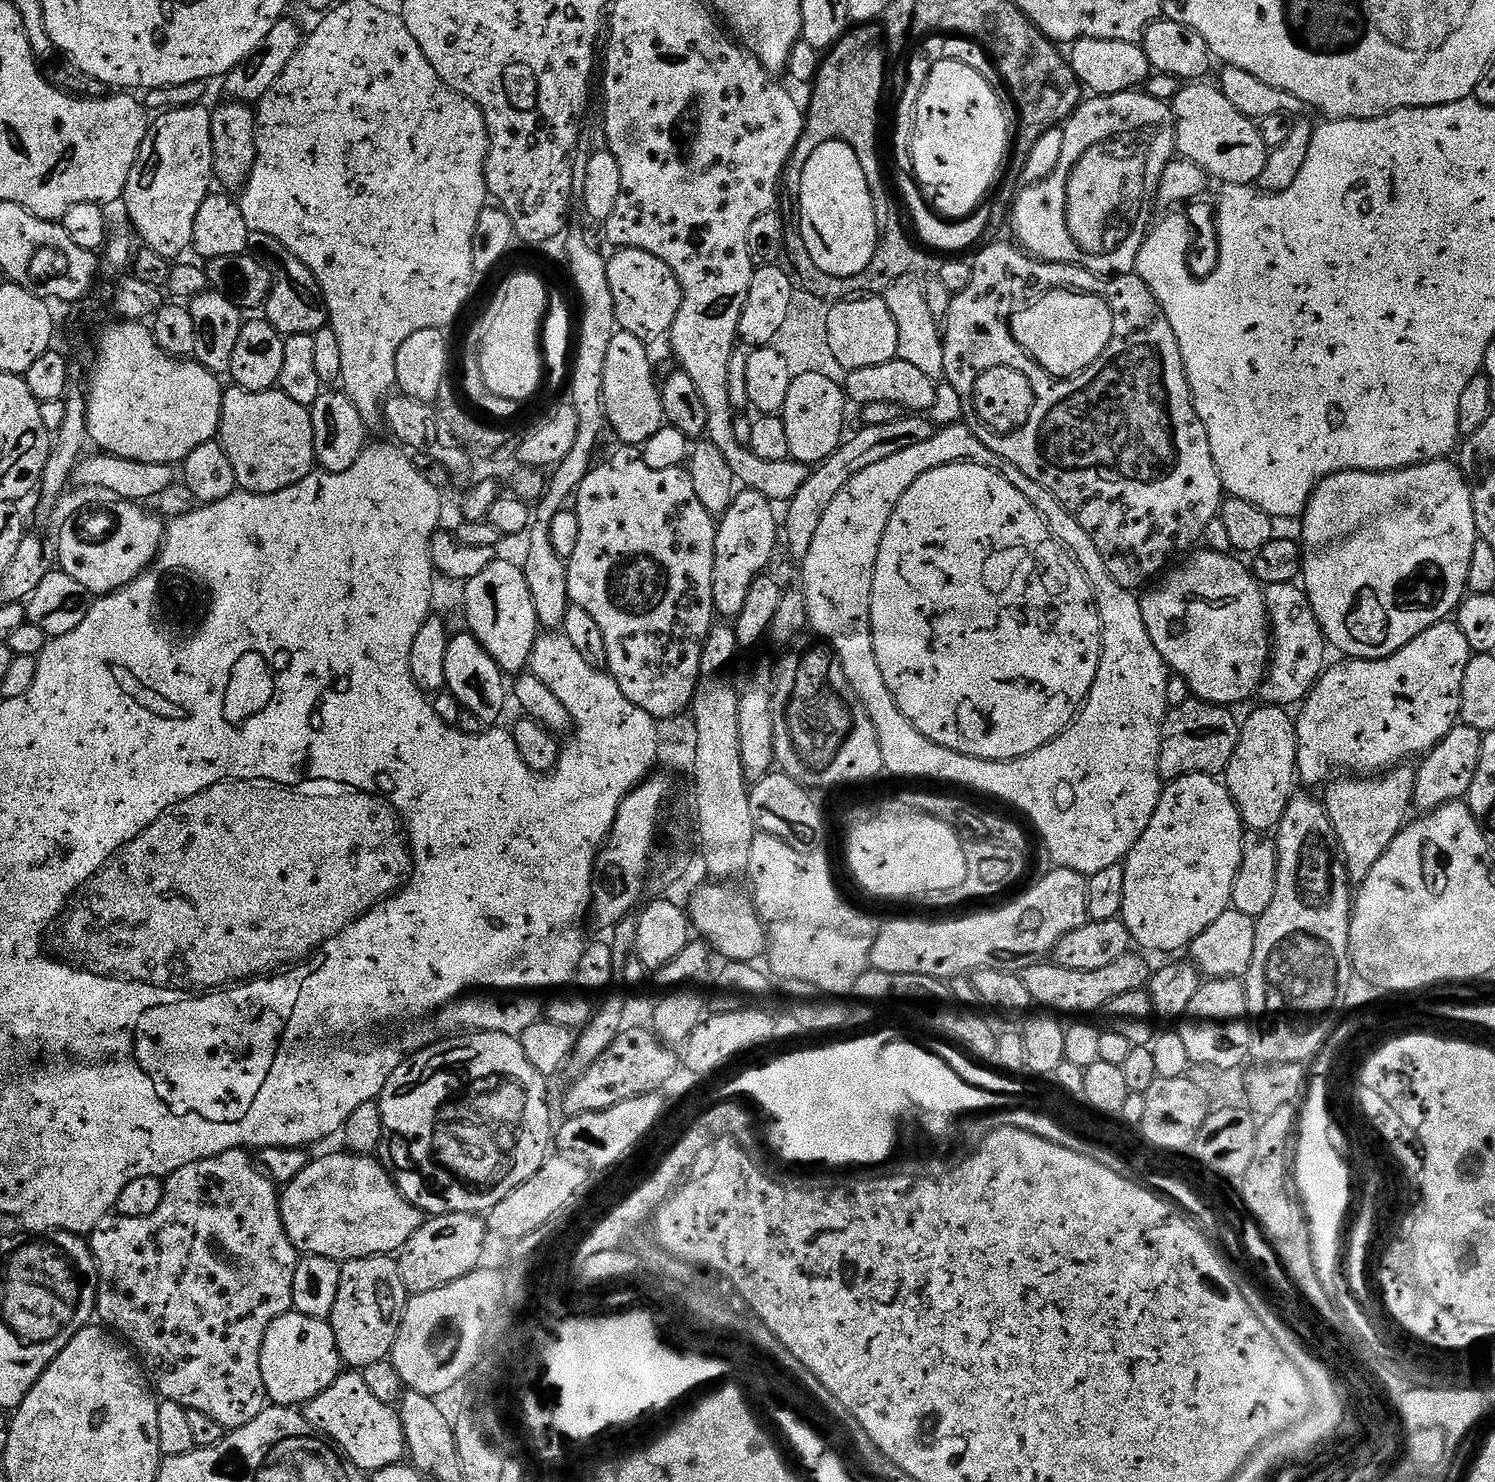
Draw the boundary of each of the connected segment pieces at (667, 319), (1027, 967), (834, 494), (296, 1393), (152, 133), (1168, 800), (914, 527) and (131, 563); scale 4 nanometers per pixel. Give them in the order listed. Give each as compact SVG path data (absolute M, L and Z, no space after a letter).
M621 248L607 257L608 281L610 294L614 294L614 310L619 331L634 334L634 338L645 342L660 340L672 332L674 322L678 318L678 310L682 306L682 286L662 262L662 258L654 258L654 254L646 254L646 250L637 248Z
M1129 954L1118 958L1118 962L1113 962L1111 966L1105 966L1102 970L1066 970L1059 968L1054 962L1028 962L1023 965L1024 969L1019 969L1018 975L1020 981L1026 986L1026 994L1030 994L1032 1004L1038 1006L1041 1004L1041 1009L1047 1010L1052 1014L1063 1014L1068 1018L1084 1018L1087 1012L1096 1012L1107 1009L1108 1003L1114 998L1118 998L1122 994L1130 994L1131 992L1138 992L1148 987L1148 979L1153 974L1153 969L1148 968L1148 964L1143 960L1143 955Z
M904 414L898 422L886 422L886 426L870 426L864 424L861 432L856 432L847 437L840 449L830 458L826 458L821 464L815 465L809 471L806 482L802 482L802 490L794 494L792 500L787 501L785 512L782 512L782 540L788 543L788 552L802 562L810 550L810 542L814 542L814 533L818 531L818 525L822 523L822 518L826 514L826 506L838 498L838 494L862 470L875 466L878 462L890 458L893 454L899 454L901 450L906 450L909 446L918 446L921 442L926 442L937 430L935 423L928 421L929 417L924 414Z
M289 1310L266 1330L262 1350L262 1382L273 1405L281 1408L303 1406L318 1398L340 1377L342 1361L334 1338L334 1330L328 1320L310 1318L306 1314Z
M203 103L191 104L185 108L175 108L169 112L161 112L151 121L146 138L138 150L138 158L134 162L134 170L130 170L130 178L126 182L126 190L122 197L122 205L128 211L128 220L132 223L131 231L138 237L143 247L154 250L154 254L162 254L168 261L175 261L184 251L192 248L194 238L194 218L198 218L198 210L202 210L202 202L210 195L214 177L212 174L212 125L211 111Z
M1190 774L1177 780L1165 783L1160 793L1160 801L1154 810L1154 818L1150 818L1150 826L1138 838L1138 842L1130 850L1127 860L1123 861L1124 873L1126 874L1126 894L1122 894L1122 910L1119 919L1123 920L1126 930L1130 930L1133 945L1137 949L1148 952L1172 952L1168 954L1180 954L1187 949L1210 926L1217 918L1222 918L1224 912L1232 908L1232 891L1234 890L1234 878L1238 878L1238 866L1242 866L1242 846L1245 834L1244 820L1240 817L1238 806L1234 798L1228 793L1228 785L1217 779L1216 776L1206 774Z
M947 464L938 466L938 470L930 470L902 494L902 502L890 514L890 522L882 534L882 546L878 550L878 562L874 566L874 586L872 587L872 601L870 602L870 622L872 623L872 637L874 638L874 658L878 658L878 670L882 670L882 678L902 714L930 742L942 746L946 750L954 750L963 756L973 756L979 760L1017 760L1023 756L1034 754L1042 746L1046 746L1056 736L1061 736L1066 731L1069 724L1076 718L1077 712L1084 706L1084 700L1090 694L1094 686L1094 678L1098 674L1098 662L1100 661L1100 615L1096 609L1096 601L1092 599L1092 588L1088 585L1088 579L1082 574L1082 570L1077 566L1075 560L1069 556L1068 551L1060 545L1052 536L1051 530L1046 526L1044 519L1034 510L1030 498L1026 494L1021 494L1002 474L990 470L986 466L974 466L973 464Z
M116 500L112 502L109 508L100 508L101 506L92 506L83 512L77 513L66 523L59 525L58 532L60 537L54 540L54 556L58 561L59 571L74 578L78 586L82 586L93 597L99 598L109 596L119 588L125 588L126 585L144 572L149 571L154 561L160 555L160 549L166 539L166 524L155 511L141 506L136 502L126 500Z

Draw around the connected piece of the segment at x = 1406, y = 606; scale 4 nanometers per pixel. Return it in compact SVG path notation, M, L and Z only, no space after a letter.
M1451 459L1432 460L1429 464L1415 464L1400 468L1396 472L1339 472L1330 474L1308 497L1308 505L1302 517L1304 525L1300 528L1299 543L1302 545L1302 587L1308 596L1310 606L1324 631L1325 641L1332 644L1345 657L1354 660L1381 660L1406 646L1422 630L1441 624L1449 619L1459 608L1466 595L1468 575L1470 574L1470 554L1478 539L1474 526L1474 506L1470 498L1470 486L1463 472Z

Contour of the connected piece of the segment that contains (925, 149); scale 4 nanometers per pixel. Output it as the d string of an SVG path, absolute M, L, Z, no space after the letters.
M939 60L934 66L934 70L930 70L930 78L926 78L926 86L922 86L922 94L916 103L916 114L912 122L910 151L912 153L912 172L914 173L914 179L916 183L920 185L925 197L934 205L937 213L947 214L952 218L971 216L977 208L985 203L984 195L986 195L988 191L990 191L989 193L993 191L994 185L997 183L998 177L1001 175L1002 169L1006 164L1004 135L1008 132L1008 116L1004 113L1004 104L1000 101L1000 94L997 89L990 86L990 82L986 82L986 78L982 78L982 74L970 70L970 66L962 66L962 62Z

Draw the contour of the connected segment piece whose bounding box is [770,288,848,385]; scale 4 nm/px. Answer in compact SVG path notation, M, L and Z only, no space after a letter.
M809 289L793 291L788 313L771 342L771 347L786 361L792 376L798 374L823 374L832 382L843 385L847 376L838 358L834 358L829 346L829 310L830 306L824 300L813 296Z

